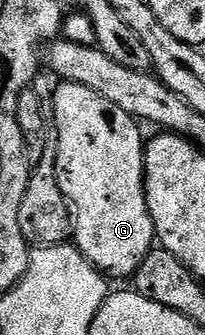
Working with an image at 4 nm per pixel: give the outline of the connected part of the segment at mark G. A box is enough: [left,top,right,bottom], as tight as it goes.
[53,81,157,279]

